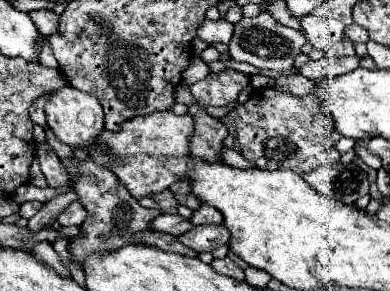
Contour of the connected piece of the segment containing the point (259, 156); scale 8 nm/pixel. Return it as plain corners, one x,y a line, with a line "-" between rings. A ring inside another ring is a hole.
262,88
252,94
252,98
230,110
222,122
228,128
226,148
240,152
260,170
292,170
296,174
306,174
318,166
338,164
340,152
332,140
332,116
320,112
318,96
292,96
274,88

